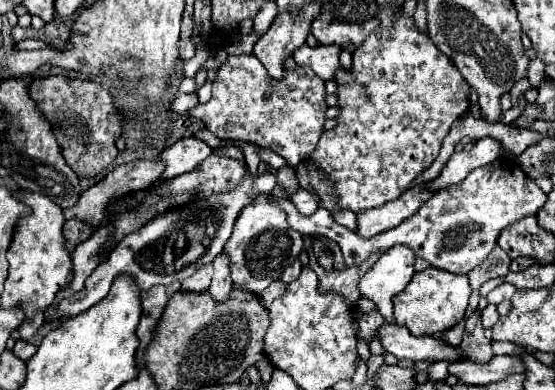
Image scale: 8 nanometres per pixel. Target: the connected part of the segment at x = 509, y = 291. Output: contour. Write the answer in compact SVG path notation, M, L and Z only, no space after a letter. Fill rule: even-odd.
M501 283L499 287L495 287L495 289L487 295L487 303L499 305L503 299L511 299L515 291L517 291L517 289L515 289L515 285L511 285L511 283Z

